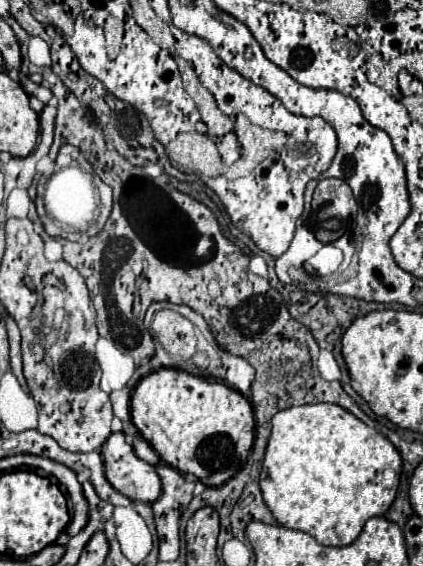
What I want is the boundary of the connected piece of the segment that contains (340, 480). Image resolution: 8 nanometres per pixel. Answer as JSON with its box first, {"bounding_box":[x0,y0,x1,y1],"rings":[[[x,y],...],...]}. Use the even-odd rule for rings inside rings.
{"bounding_box":[260,405,402,545],"rings":[[[296,405],[282,409],[272,417],[272,431],[260,471],[260,491],[264,503],[280,525],[306,531],[320,545],[350,545],[370,517],[384,515],[392,505],[398,490],[398,473],[402,471],[402,463],[400,453],[386,437],[340,405]]]}

